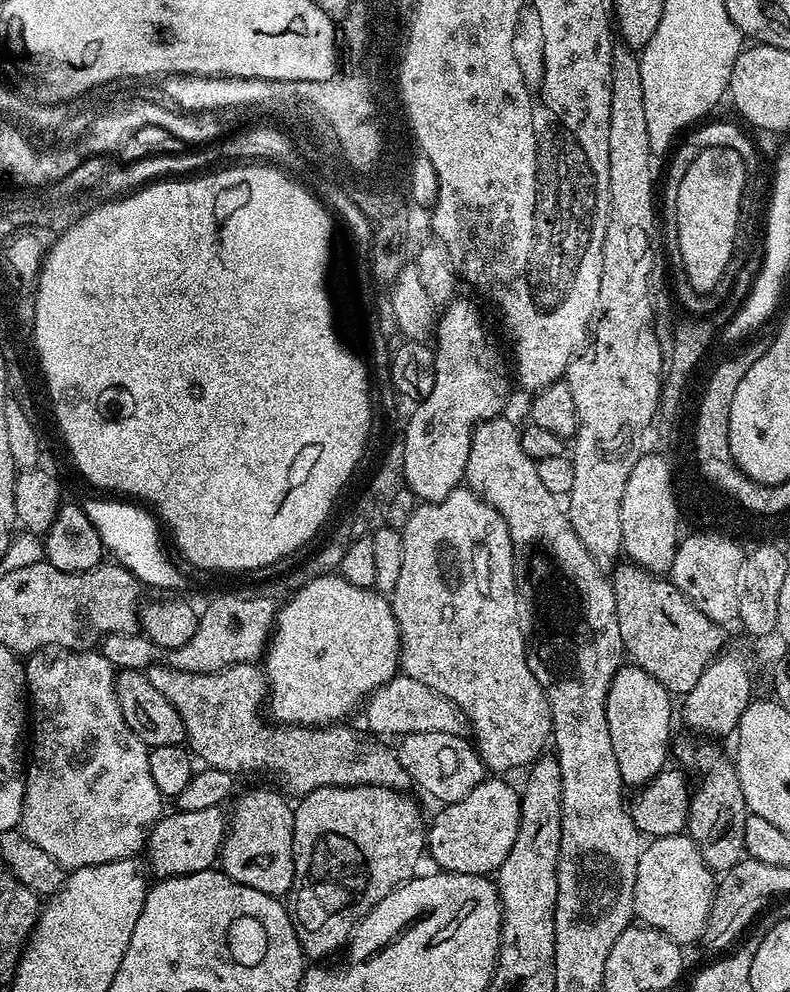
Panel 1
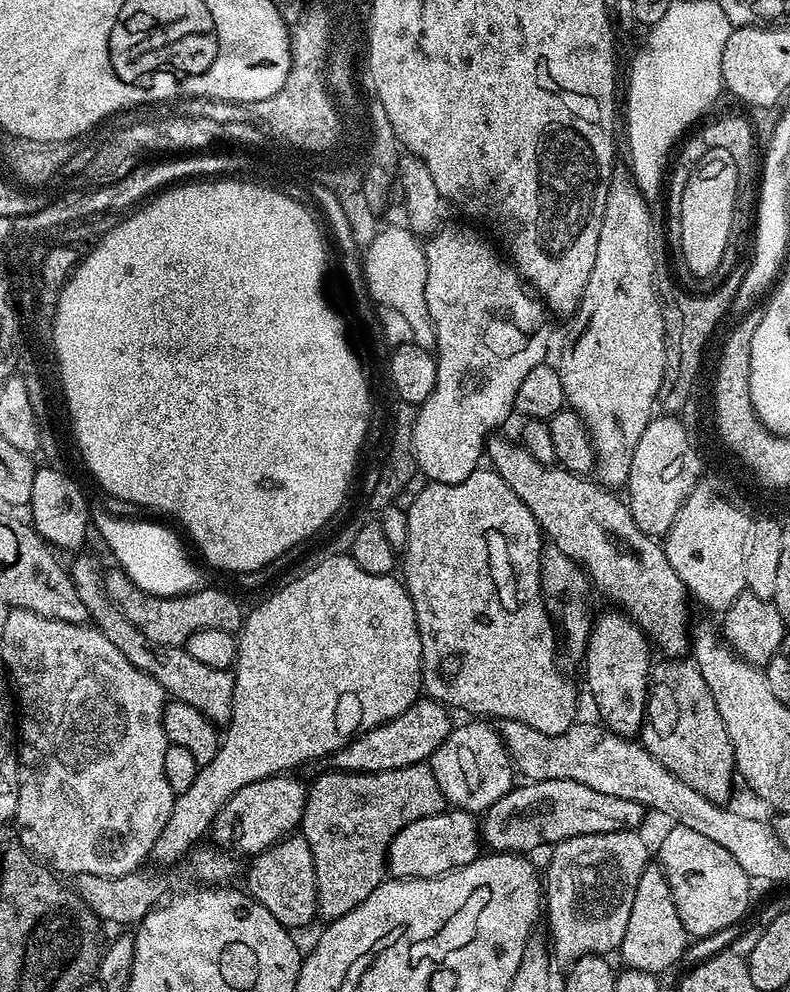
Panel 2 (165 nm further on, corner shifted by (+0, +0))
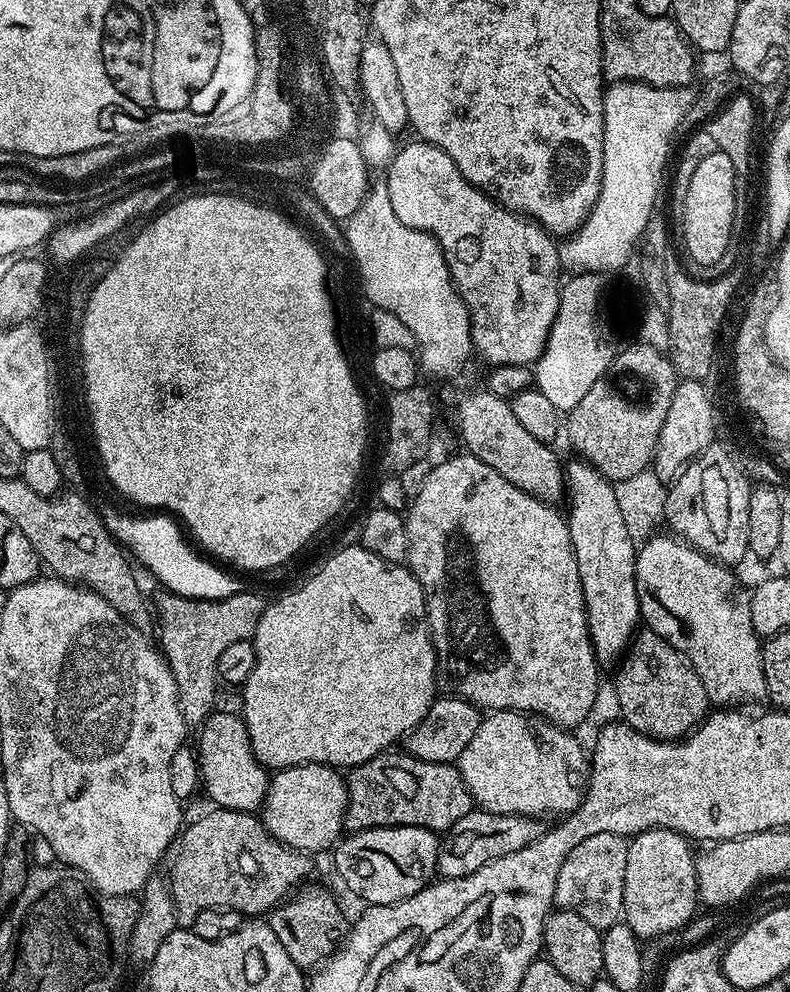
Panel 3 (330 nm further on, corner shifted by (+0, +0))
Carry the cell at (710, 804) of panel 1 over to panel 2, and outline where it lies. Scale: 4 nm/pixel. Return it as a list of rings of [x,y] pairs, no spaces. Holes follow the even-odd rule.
[[[668,658],[665,664],[657,663],[651,669],[648,678],[648,705],[644,711],[644,724],[638,736],[644,748],[670,770],[690,790],[698,790],[702,798],[721,806],[729,803],[732,796],[732,776],[737,775],[736,759],[730,742],[730,734],[726,734],[726,726],[722,722],[722,714],[718,714],[718,706],[710,694],[710,686],[706,686],[706,678],[697,670],[695,663],[684,658]]]

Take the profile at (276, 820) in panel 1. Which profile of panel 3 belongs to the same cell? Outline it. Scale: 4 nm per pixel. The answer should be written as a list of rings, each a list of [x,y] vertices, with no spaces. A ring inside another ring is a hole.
[[[311,884],[293,892],[266,916],[266,922],[274,930],[278,942],[282,942],[286,954],[290,954],[302,970],[312,970],[323,964],[344,943],[350,927],[350,920],[344,917],[339,902],[326,889]]]

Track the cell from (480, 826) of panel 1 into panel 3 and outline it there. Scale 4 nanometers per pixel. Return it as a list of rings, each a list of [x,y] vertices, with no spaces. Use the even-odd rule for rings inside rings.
[[[364,828],[361,832],[345,835],[335,845],[336,872],[354,895],[365,900],[365,905],[402,902],[418,894],[418,890],[425,888],[437,875],[440,842],[441,837],[429,828]]]

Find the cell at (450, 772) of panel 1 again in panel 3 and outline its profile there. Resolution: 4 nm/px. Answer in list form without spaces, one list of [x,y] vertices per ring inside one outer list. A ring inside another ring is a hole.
[[[492,710],[481,719],[478,734],[470,738],[470,746],[462,750],[458,767],[473,801],[483,811],[515,816],[563,818],[573,812],[584,800],[588,787],[590,756],[580,745],[580,740],[571,731],[527,712]]]

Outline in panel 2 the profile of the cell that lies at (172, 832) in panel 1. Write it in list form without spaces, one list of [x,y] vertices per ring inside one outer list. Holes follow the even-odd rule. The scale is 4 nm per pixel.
[[[281,774],[242,786],[242,790],[238,790],[222,810],[218,810],[210,829],[211,843],[241,857],[251,858],[279,844],[284,837],[293,835],[299,829],[308,797],[306,784],[294,777]]]

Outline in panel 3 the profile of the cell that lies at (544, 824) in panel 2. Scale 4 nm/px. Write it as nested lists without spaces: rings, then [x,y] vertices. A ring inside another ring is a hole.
[[[473,810],[466,814],[466,818],[458,818],[458,822],[443,833],[436,863],[439,875],[445,880],[462,878],[466,874],[474,874],[474,870],[486,866],[486,862],[494,862],[494,858],[502,858],[506,854],[514,854],[514,850],[522,850],[522,846],[530,846],[530,842],[546,831],[545,825],[540,824],[543,823],[531,816]]]

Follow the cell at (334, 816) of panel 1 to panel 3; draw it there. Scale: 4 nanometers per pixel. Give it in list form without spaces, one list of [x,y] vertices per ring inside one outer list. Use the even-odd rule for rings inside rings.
[[[400,750],[381,752],[380,755],[362,762],[347,773],[348,809],[344,819],[345,829],[361,832],[364,828],[393,828],[394,826],[418,826],[443,834],[474,810],[474,801],[456,764],[422,762]]]

